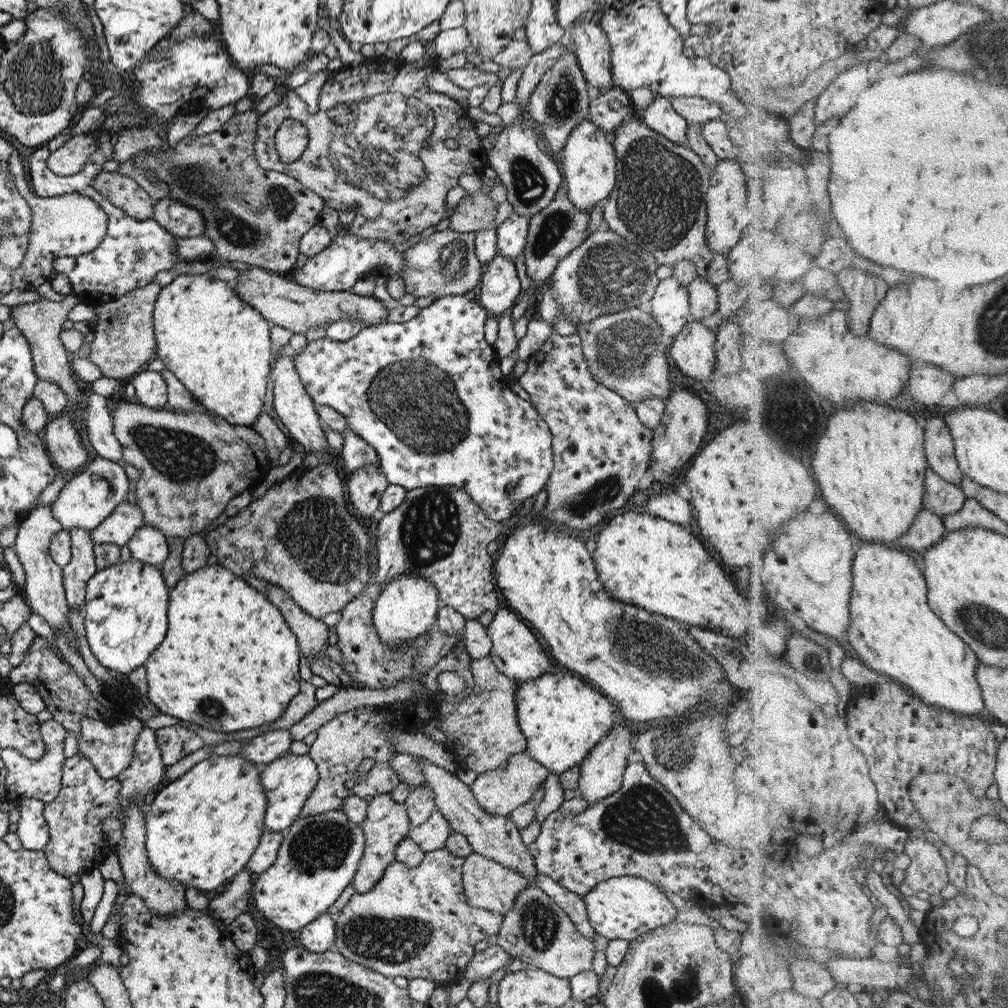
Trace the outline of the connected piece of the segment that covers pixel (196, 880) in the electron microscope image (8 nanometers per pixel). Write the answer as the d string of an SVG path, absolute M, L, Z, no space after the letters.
M209 755L205 760L194 764L179 778L162 786L146 803L144 818L144 847L147 860L156 875L176 883L195 888L206 893L227 884L239 870L246 866L254 853L263 828L263 814L266 809L266 796L260 783L261 767L239 755Z

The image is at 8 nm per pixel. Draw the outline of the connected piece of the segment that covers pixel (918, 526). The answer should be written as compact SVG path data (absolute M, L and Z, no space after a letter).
M923 508L916 516L911 528L900 536L898 542L901 546L907 546L919 554L924 554L931 548L931 545L941 544L947 532L944 517Z

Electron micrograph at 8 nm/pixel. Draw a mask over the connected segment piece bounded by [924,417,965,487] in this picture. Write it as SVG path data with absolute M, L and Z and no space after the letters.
M943 417L928 418L924 431L926 455L931 468L945 480L961 487L965 474L959 466L955 441L946 420Z

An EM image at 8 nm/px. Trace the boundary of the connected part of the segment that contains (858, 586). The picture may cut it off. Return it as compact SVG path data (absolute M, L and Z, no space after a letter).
M861 542L854 561L854 591L851 594L851 626L847 638L860 660L881 675L899 683L930 705L939 705L955 713L978 717L986 708L979 681L977 653L931 609L927 578L917 562L895 548L880 542Z

